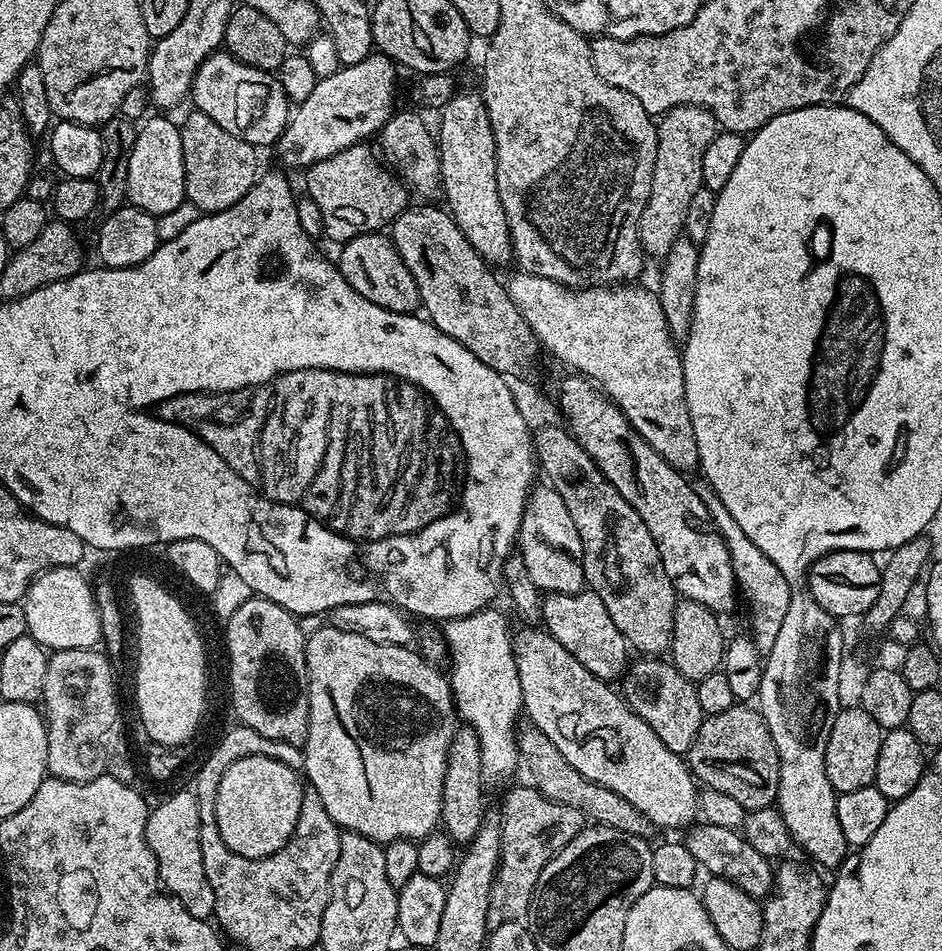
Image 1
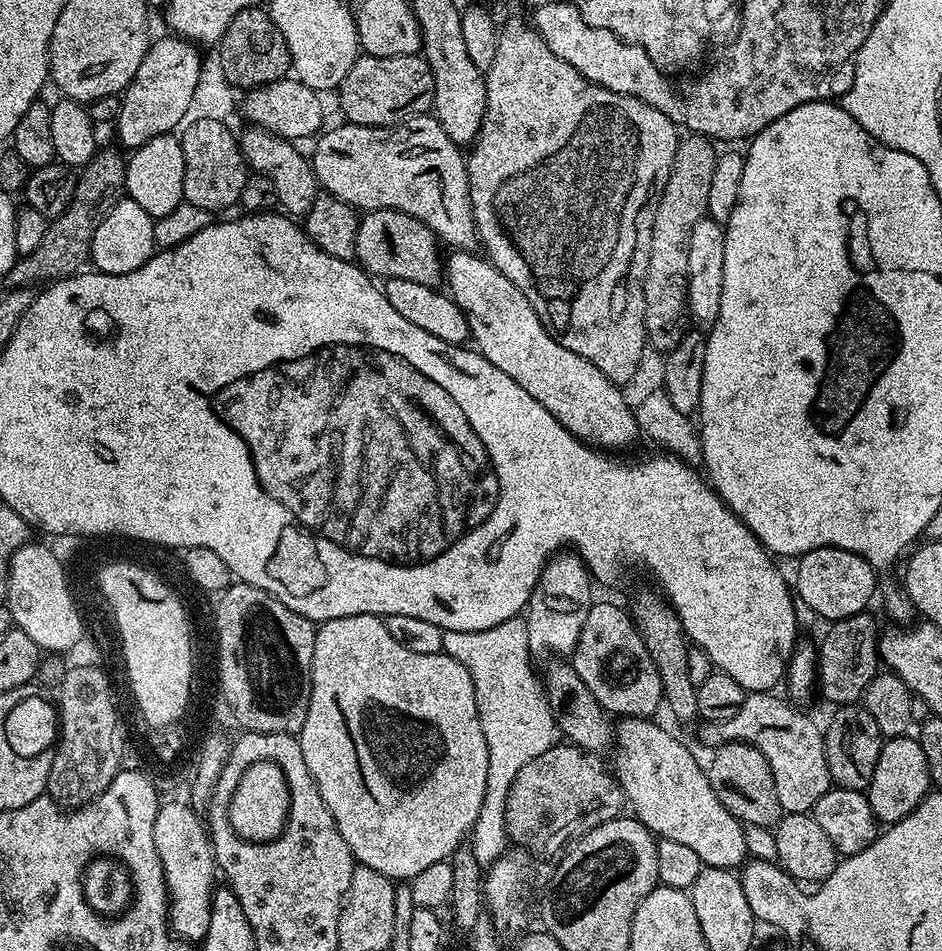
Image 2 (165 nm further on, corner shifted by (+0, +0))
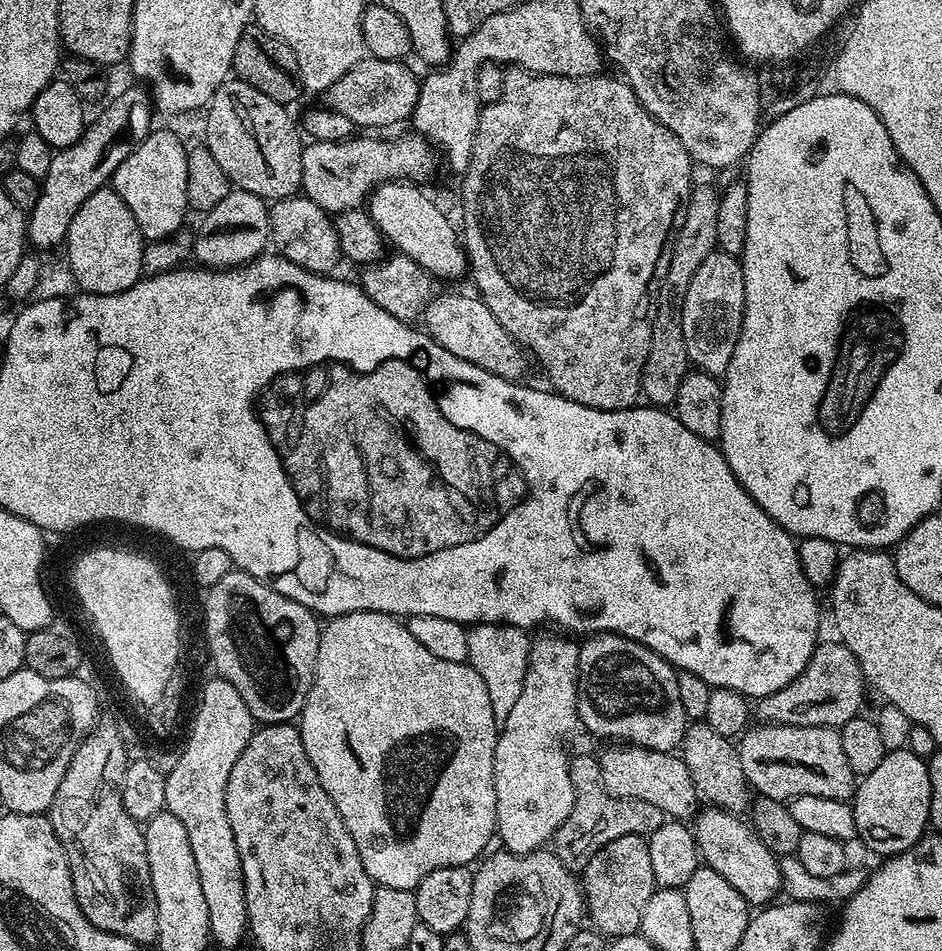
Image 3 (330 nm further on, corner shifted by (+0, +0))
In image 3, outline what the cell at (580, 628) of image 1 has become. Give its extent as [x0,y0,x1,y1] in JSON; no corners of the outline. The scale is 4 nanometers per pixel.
[578,632,690,752]

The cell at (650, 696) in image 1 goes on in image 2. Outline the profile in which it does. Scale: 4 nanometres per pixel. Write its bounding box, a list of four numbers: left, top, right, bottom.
[698,691,833,813]

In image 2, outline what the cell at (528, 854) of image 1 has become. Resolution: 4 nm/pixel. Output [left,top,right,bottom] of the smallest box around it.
[505,742,625,857]

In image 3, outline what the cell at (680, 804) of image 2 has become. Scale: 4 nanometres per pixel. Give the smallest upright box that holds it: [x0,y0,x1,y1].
[694,806,781,906]

